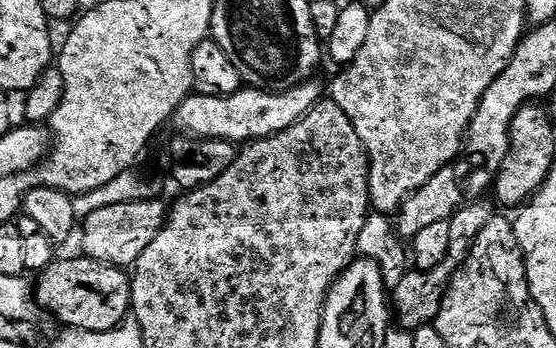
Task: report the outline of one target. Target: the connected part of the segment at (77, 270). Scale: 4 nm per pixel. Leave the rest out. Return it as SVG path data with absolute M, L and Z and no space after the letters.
M78 254L75 260L55 259L53 264L49 264L37 277L36 299L43 312L54 317L59 325L70 330L79 332L107 332L117 328L131 315L130 307L130 282L132 276L125 268L117 268L104 262L96 262L88 258L85 254Z

